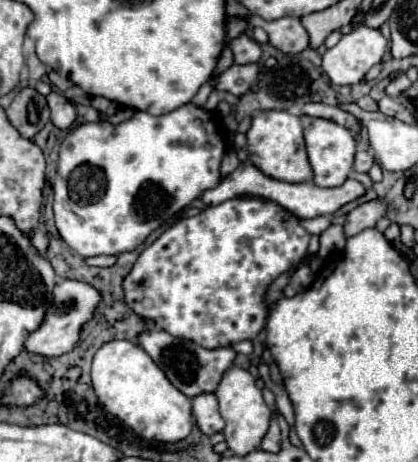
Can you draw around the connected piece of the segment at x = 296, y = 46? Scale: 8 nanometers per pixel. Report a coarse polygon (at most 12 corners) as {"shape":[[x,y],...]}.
{"shape":[[248,18],[268,34],[268,44],[286,54],[308,48],[300,18]]}

